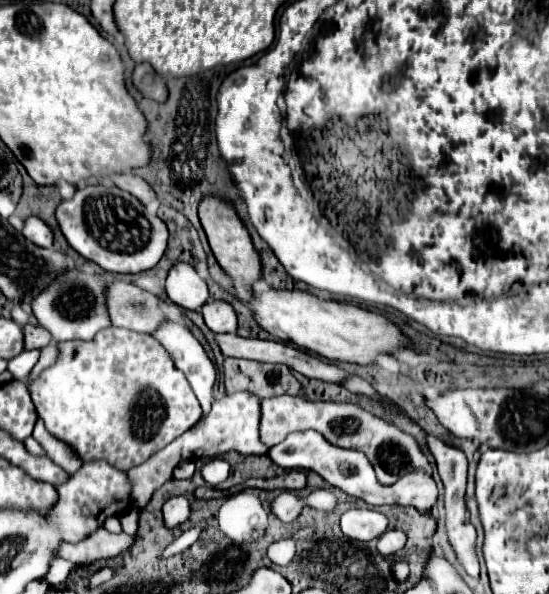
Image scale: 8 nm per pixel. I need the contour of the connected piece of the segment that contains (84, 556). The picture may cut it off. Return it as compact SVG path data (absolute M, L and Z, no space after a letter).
M105 528L91 534L91 538L85 538L77 546L65 544L59 548L59 556L77 564L93 564L97 560L115 558L121 552L127 552L135 544L135 536L129 534L111 534Z

